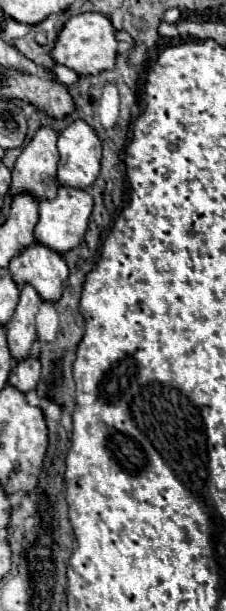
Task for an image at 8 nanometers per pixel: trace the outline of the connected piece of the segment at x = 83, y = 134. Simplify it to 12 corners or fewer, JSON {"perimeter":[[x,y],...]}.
{"perimeter":[[87,121],[61,131],[57,181],[79,189],[99,175],[101,141]]}

